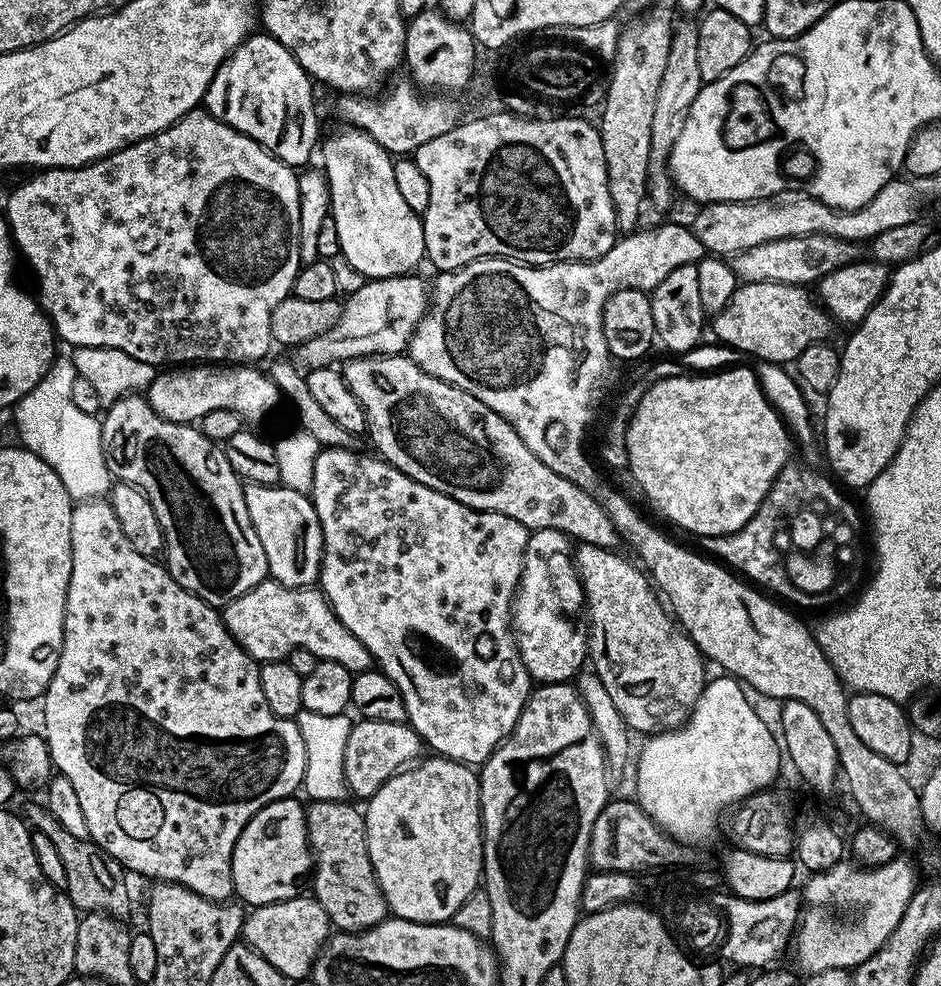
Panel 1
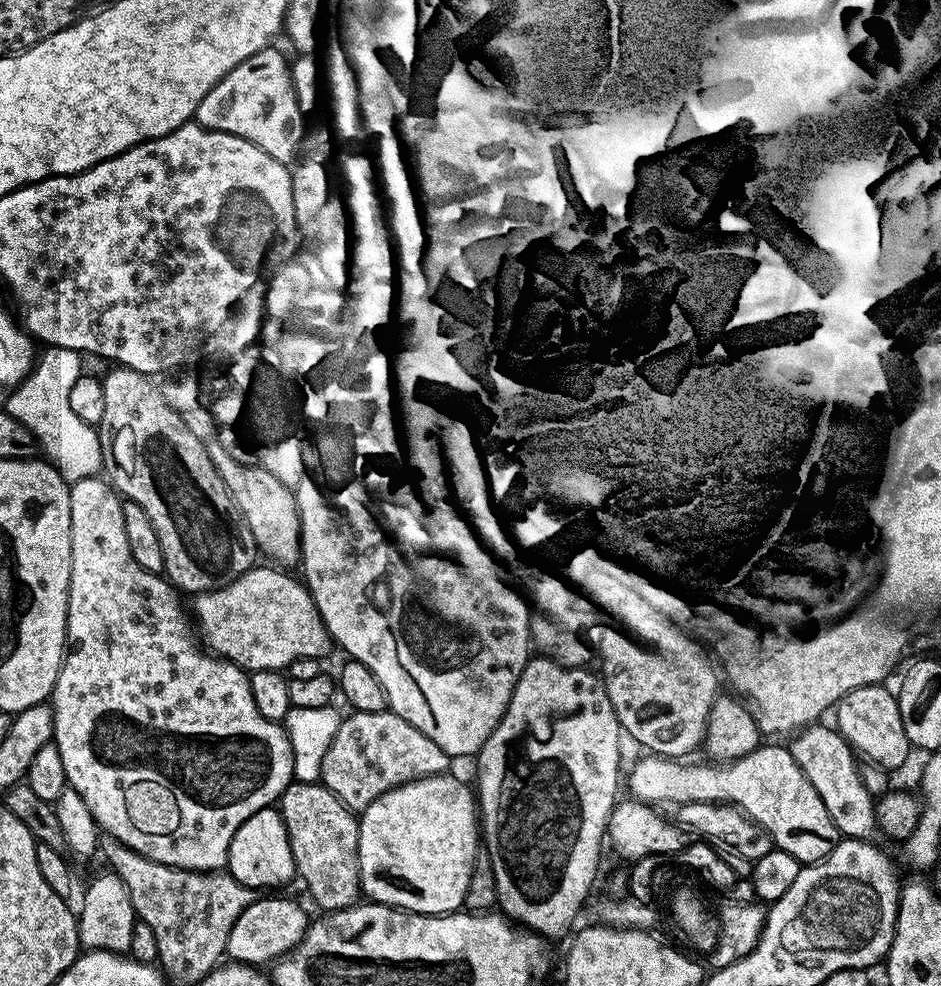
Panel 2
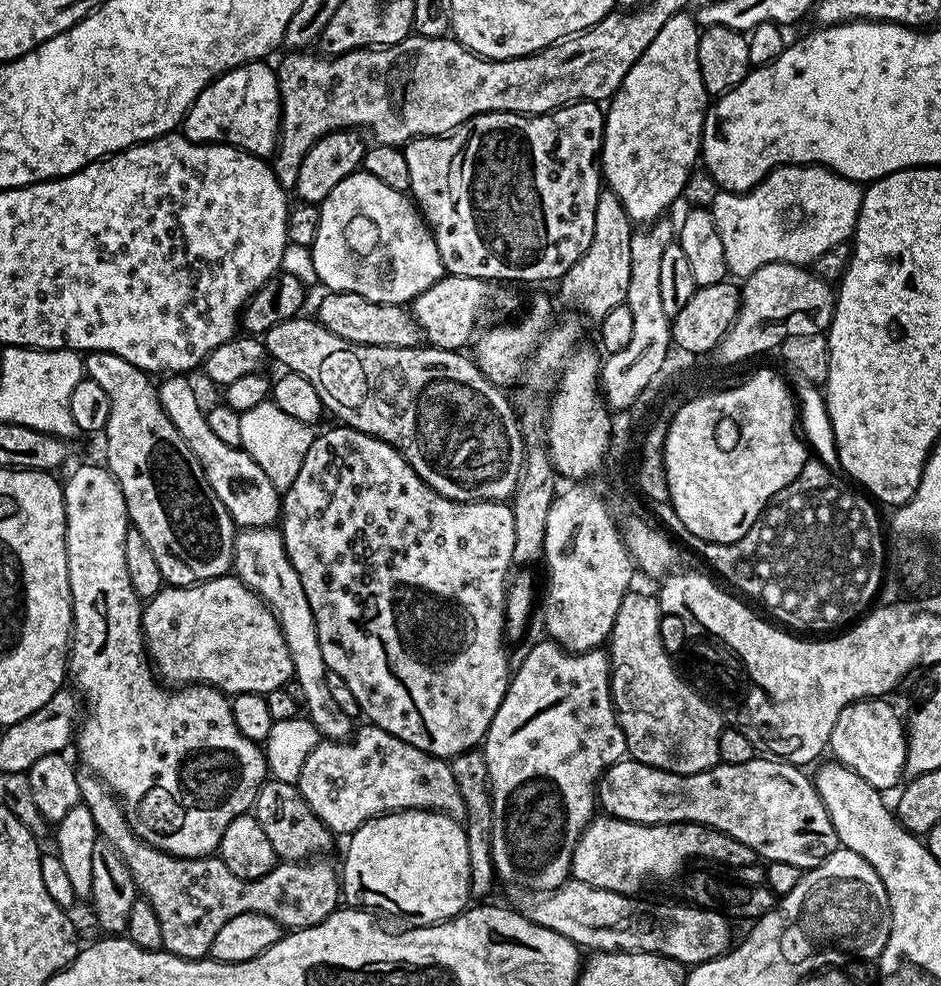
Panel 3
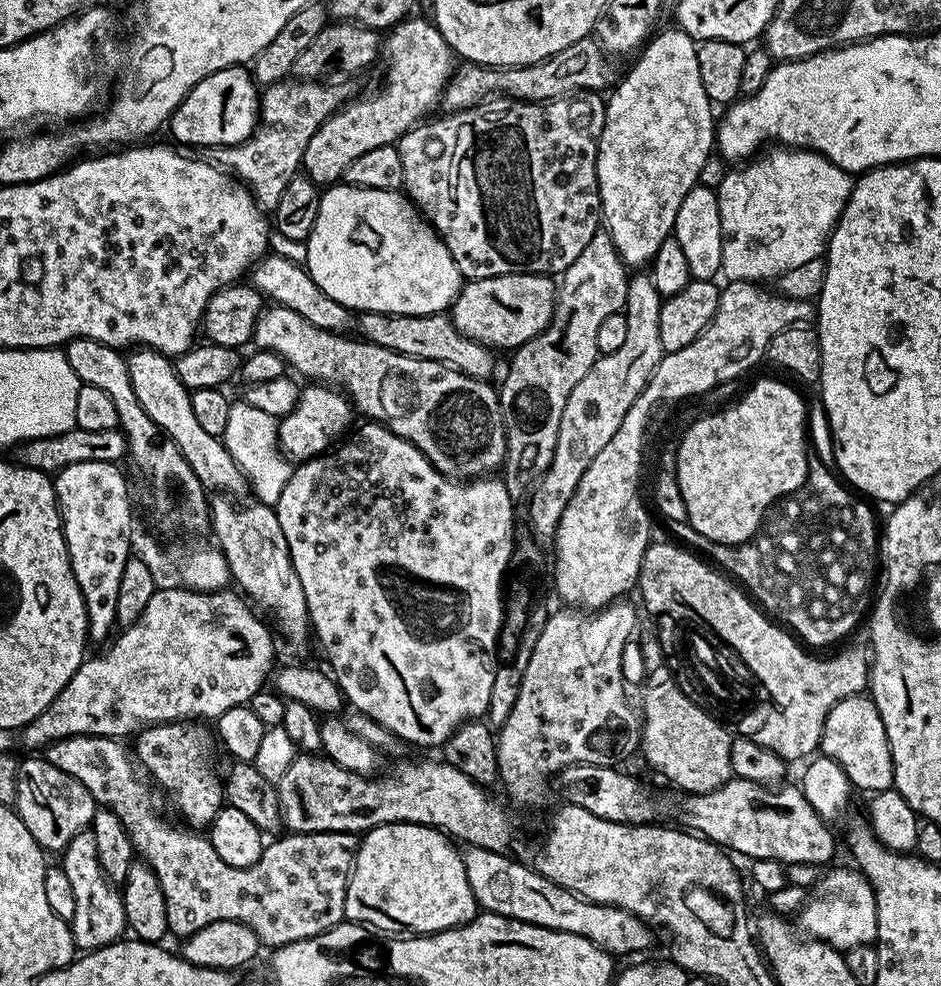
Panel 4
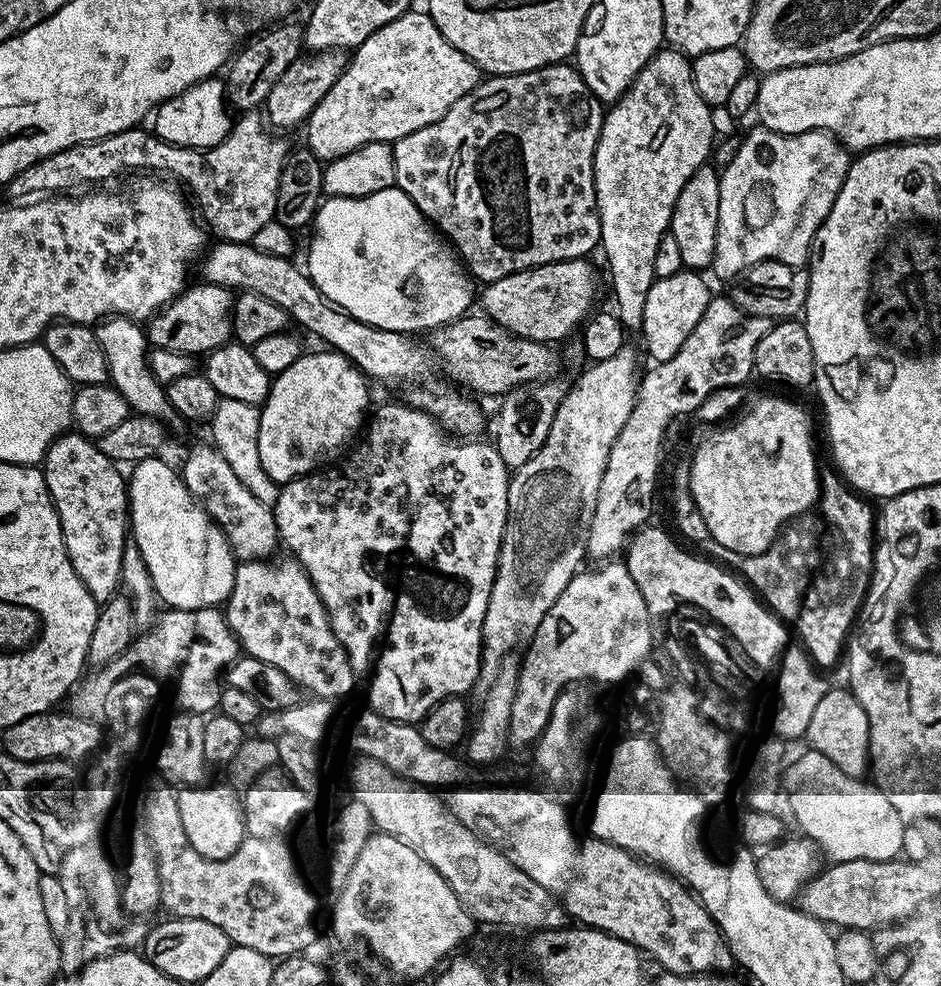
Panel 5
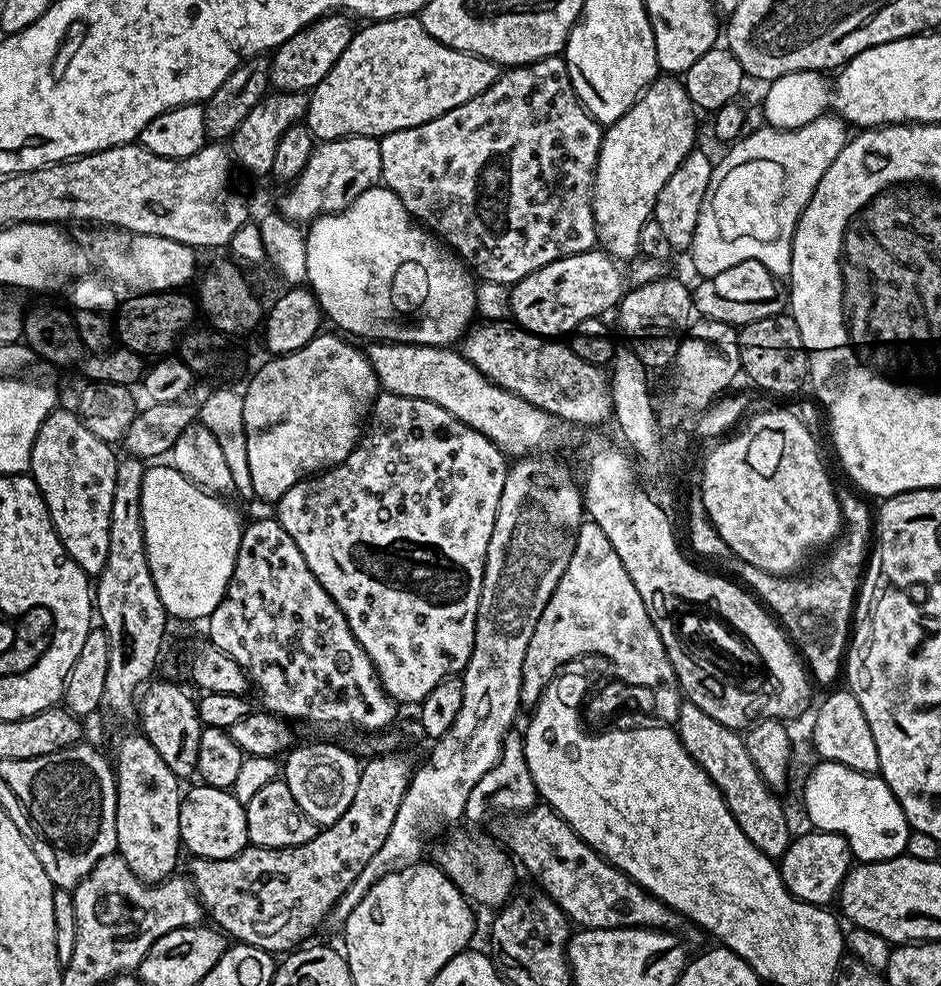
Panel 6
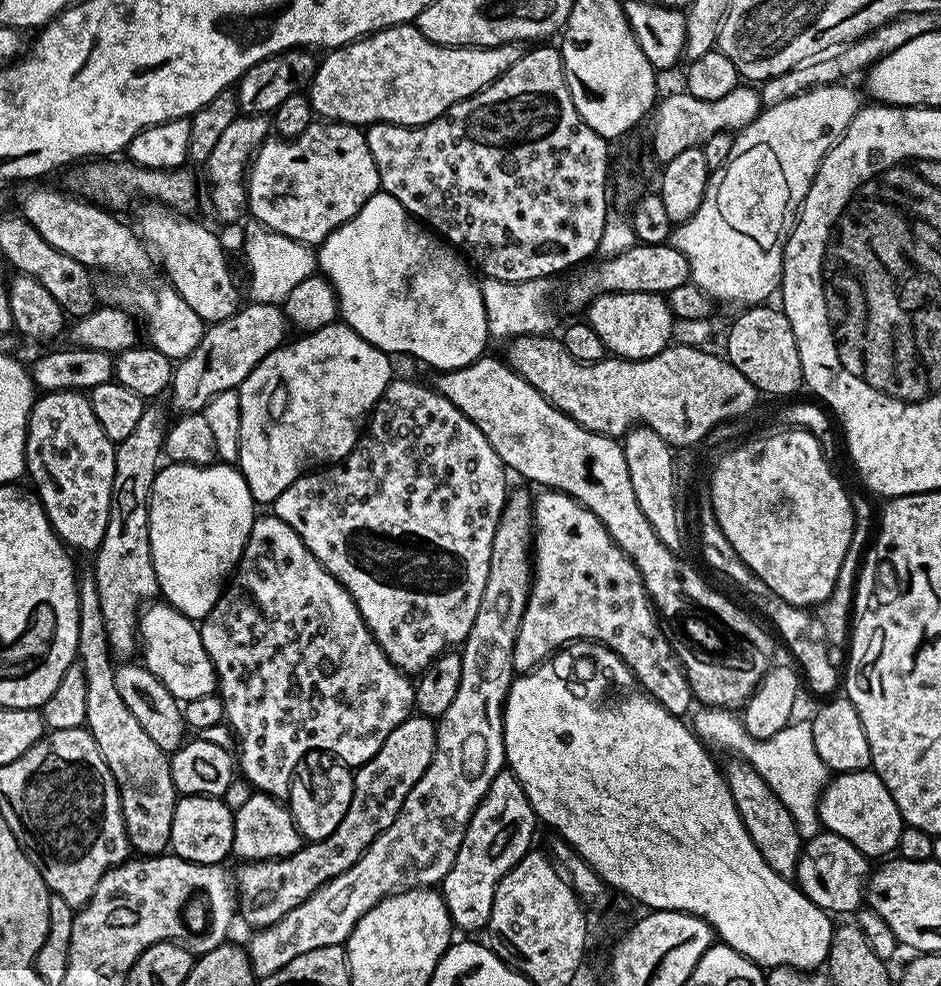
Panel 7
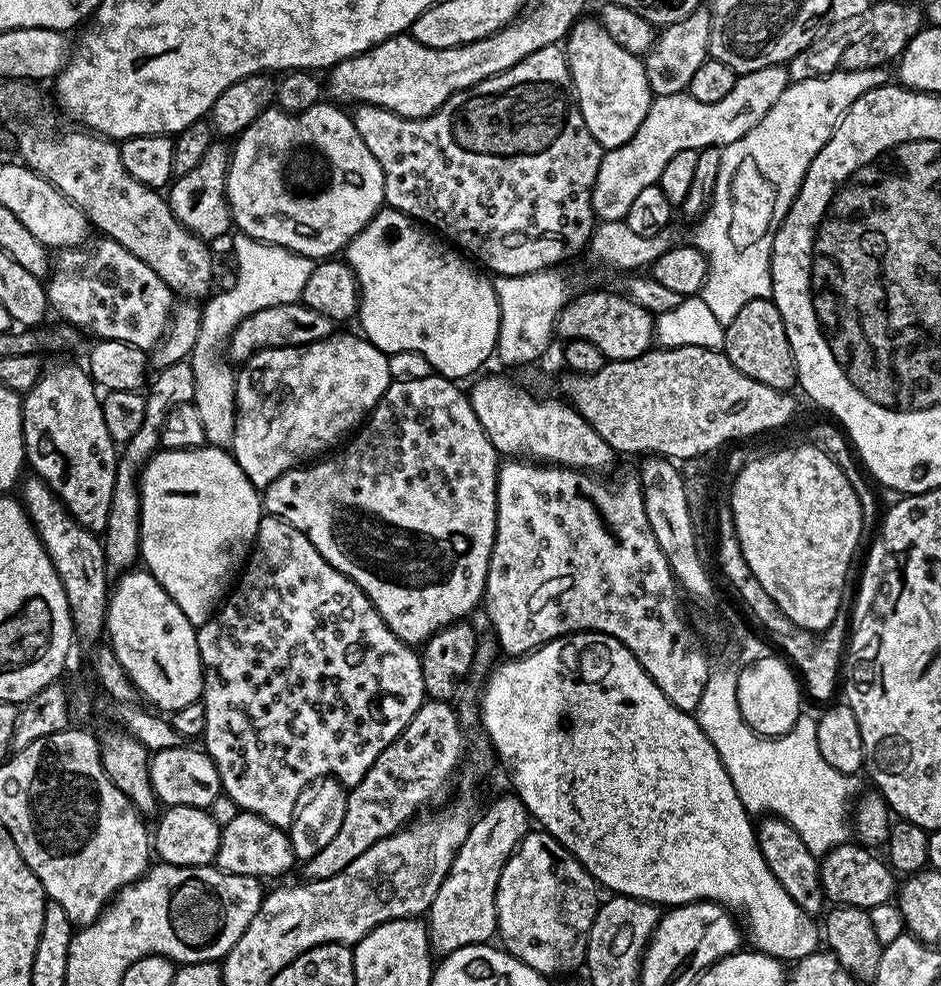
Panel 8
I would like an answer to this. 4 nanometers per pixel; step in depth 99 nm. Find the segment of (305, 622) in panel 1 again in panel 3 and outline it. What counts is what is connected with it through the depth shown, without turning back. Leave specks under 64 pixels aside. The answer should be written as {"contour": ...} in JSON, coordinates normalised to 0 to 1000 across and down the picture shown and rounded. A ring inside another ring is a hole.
{"contour":[[[250,582],[233,584],[226,588],[214,588],[199,594],[175,594],[171,596],[168,602],[164,602],[160,609],[152,614],[149,622],[149,638],[153,640],[153,656],[165,681],[168,683],[169,689],[183,696],[222,694],[224,698],[232,698],[239,704],[254,704],[256,702],[289,704],[301,699],[311,689],[308,659],[304,659],[304,647],[300,647],[300,639],[295,635],[291,623],[285,618],[281,608],[274,601],[266,599]]]}

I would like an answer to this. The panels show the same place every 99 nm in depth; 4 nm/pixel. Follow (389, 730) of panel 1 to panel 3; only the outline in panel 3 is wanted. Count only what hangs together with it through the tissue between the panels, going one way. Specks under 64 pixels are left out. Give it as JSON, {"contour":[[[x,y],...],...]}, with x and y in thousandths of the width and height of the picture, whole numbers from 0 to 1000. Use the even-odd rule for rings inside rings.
{"contour":[[[391,732],[388,735],[388,738],[379,737],[369,751],[341,749],[334,761],[329,761],[329,769],[325,769],[319,782],[317,798],[321,809],[354,846],[373,846],[399,828],[408,828],[411,824],[430,824],[437,819],[492,829],[491,805],[487,805],[487,797],[482,793],[482,785],[478,785],[475,770],[444,761],[444,757],[427,753],[427,748],[406,740],[400,734]]]}

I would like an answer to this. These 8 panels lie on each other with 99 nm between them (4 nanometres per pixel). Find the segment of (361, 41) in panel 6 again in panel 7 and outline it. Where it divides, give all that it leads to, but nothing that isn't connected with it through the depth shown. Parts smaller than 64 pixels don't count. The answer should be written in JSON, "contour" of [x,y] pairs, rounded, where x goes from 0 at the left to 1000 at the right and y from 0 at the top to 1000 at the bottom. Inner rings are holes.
{"contour":[[[441,23],[420,24],[396,32],[361,49],[352,50],[345,61],[336,67],[336,74],[325,90],[327,101],[332,104],[333,115],[341,123],[358,126],[429,126],[440,130],[444,126],[455,126],[465,120],[478,108],[508,95],[521,87],[555,55],[554,46],[535,45],[524,49],[477,49],[475,45],[457,43],[442,29]]]}

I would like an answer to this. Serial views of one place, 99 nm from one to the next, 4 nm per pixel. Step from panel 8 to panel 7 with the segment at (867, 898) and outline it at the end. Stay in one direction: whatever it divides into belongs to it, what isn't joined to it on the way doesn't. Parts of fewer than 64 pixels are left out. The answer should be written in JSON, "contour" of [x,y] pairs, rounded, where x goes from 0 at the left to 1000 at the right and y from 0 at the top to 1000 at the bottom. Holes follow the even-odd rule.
{"contour":[[[872,842],[853,853],[844,889],[850,905],[865,915],[875,925],[909,926],[919,916],[925,887],[925,872],[913,864],[911,858],[886,844]]]}

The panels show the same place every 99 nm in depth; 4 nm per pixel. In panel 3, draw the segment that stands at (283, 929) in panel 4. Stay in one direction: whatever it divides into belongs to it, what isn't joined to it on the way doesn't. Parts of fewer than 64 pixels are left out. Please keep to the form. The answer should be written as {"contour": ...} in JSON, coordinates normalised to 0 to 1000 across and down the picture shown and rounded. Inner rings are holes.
{"contour":[[[86,786],[83,790],[85,810],[96,822],[100,830],[105,851],[114,854],[125,864],[130,874],[134,876],[145,896],[146,906],[159,915],[164,928],[168,931],[168,939],[172,942],[173,965],[185,968],[194,974],[215,974],[225,965],[225,956],[232,948],[232,943],[244,935],[244,931],[253,931],[253,927],[275,925],[283,922],[285,929],[296,935],[299,942],[313,943],[328,941],[346,932],[352,925],[357,924],[363,913],[363,892],[344,870],[328,870],[322,874],[298,874],[288,880],[278,890],[258,892],[249,886],[228,867],[198,870],[182,868],[164,858],[159,858],[151,850],[147,850],[136,837],[136,831],[131,817],[117,800],[103,787]]]}

